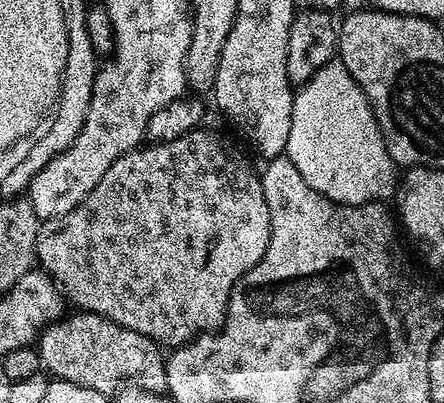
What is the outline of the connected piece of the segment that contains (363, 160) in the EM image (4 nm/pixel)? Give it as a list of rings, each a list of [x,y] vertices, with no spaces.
[[[339,60],[325,64],[295,91],[286,157],[302,172],[302,180],[306,180],[310,188],[343,206],[384,200],[380,198],[391,190],[393,193],[397,181],[397,167],[384,147],[370,104],[354,76],[350,76]]]

